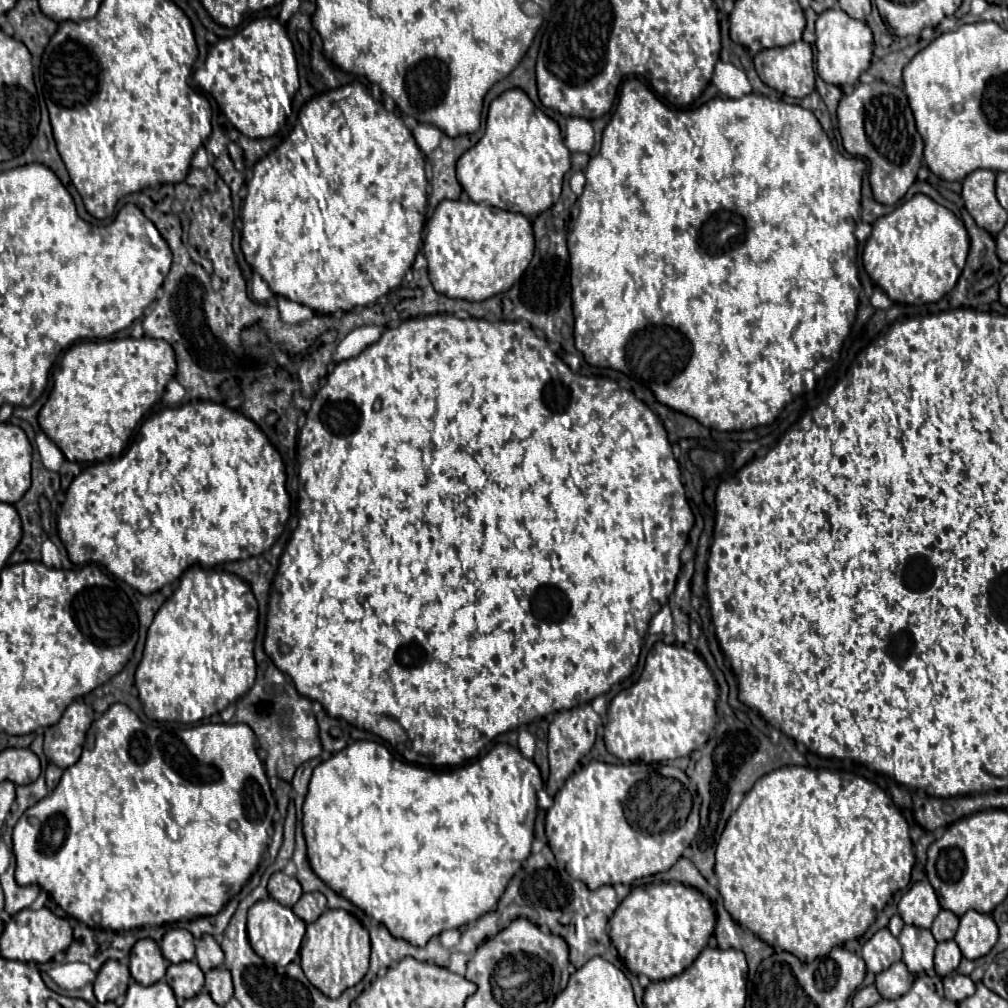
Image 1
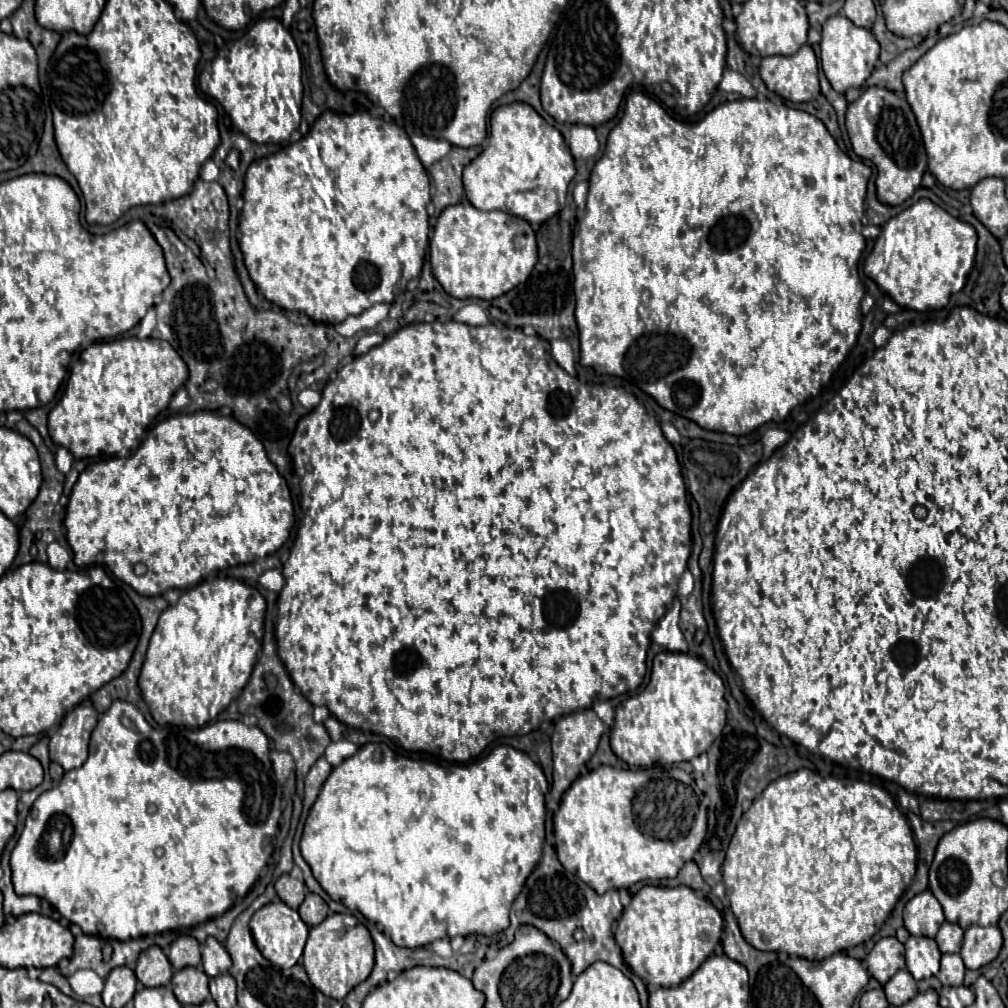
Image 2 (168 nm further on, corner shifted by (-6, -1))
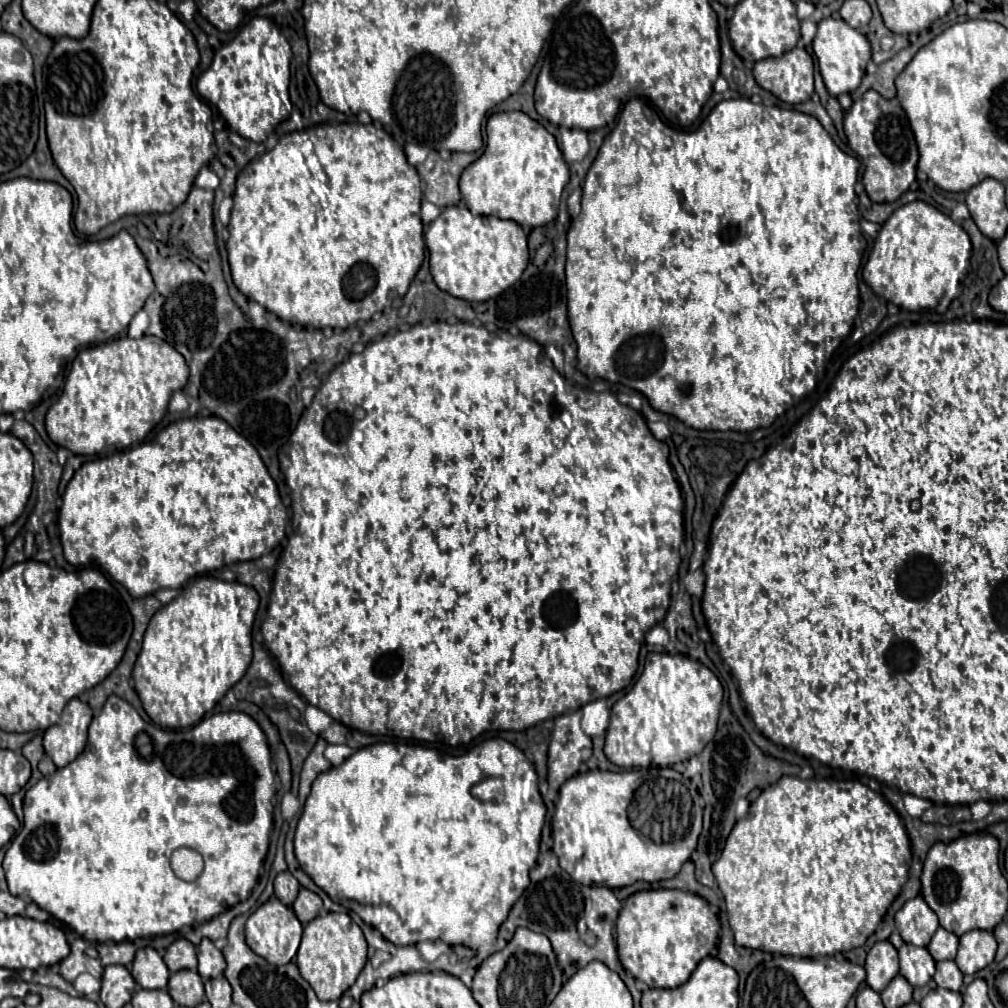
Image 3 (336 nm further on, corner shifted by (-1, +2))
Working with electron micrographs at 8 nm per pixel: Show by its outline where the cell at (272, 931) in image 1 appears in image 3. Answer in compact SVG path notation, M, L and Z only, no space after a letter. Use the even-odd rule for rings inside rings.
M270 897L262 907L258 907L246 921L246 927L244 927L244 933L246 933L246 943L248 947L264 957L268 963L272 965L286 965L292 961L292 957L296 955L298 951L298 945L300 945L300 937L302 937L302 925L300 921L296 919L292 907L286 907L284 903L280 903L276 897Z

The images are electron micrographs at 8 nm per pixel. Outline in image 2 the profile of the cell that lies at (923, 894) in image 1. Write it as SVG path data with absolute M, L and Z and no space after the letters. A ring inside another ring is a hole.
M925 890L917 896L913 896L903 910L905 928L913 936L935 936L939 926L945 922L943 908L933 896L931 890Z

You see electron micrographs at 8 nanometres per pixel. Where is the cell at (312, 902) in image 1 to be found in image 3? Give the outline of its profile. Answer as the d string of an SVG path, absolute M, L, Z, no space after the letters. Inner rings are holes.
M302 887L298 897L296 897L296 901L294 901L294 905L292 905L292 909L294 909L296 917L300 919L300 923L306 925L306 923L310 923L320 913L322 899L316 893L312 893L312 891Z

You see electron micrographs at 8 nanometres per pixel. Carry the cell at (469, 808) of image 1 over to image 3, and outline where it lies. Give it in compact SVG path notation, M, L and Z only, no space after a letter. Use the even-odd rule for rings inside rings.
M494 737L482 743L476 743L462 755L448 755L434 747L422 745L406 745L406 743L376 743L358 749L352 753L342 765L332 767L316 777L312 783L312 791L306 799L302 817L296 827L294 851L300 867L312 877L312 881L328 893L328 897L336 903L352 903L358 907L358 915L364 923L376 927L388 941L394 945L416 945L420 941L442 941L448 945L464 945L470 949L486 949L496 943L498 929L506 921L510 909L516 899L526 891L530 883L530 867L534 867L538 849L540 849L540 833L544 825L546 807L540 797L538 775L532 763L524 757L524 753L512 743Z

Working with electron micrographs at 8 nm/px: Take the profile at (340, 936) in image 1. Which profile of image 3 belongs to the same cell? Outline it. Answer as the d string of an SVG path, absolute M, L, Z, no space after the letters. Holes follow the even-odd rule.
M346 913L318 915L304 927L300 951L296 953L296 965L318 999L338 1001L366 965L366 939L362 929Z

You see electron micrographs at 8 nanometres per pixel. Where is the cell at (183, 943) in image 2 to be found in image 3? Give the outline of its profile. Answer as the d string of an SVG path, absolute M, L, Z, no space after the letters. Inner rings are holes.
M178 939L166 949L164 961L166 961L170 973L182 971L182 969L194 971L196 969L196 947L186 939Z

